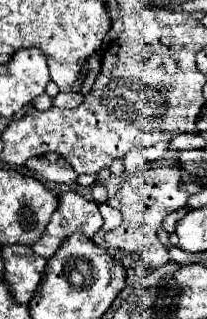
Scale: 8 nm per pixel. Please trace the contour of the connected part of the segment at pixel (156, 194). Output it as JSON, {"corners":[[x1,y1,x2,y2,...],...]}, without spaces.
{"corners":[[158,167,158,169,146,169,146,183,140,187,122,187,116,197,120,199,120,213,122,213,122,223,106,233,106,245,124,249,130,253,136,253,140,257,140,263,146,267,162,267,170,261,168,249,160,243,156,229,162,227,162,219,176,211,182,209,188,201,188,195,178,189,180,183,180,171,176,167]]}

